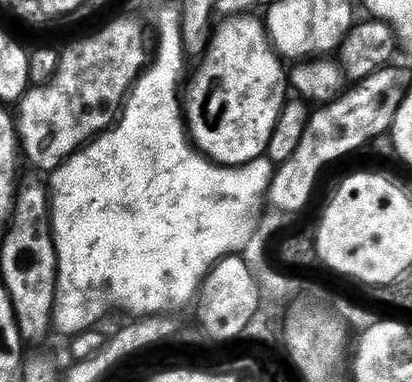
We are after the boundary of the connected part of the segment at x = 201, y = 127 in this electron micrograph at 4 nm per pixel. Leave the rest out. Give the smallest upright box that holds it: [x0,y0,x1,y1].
[186,51,289,167]

